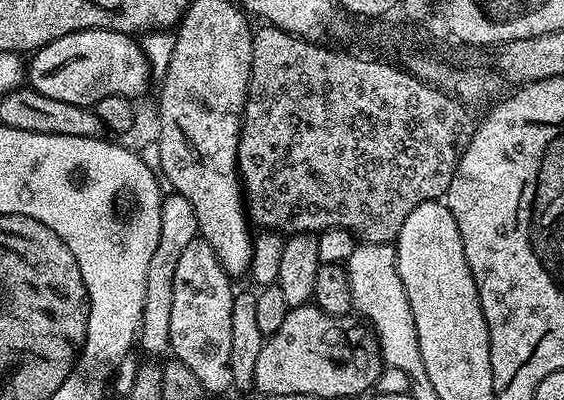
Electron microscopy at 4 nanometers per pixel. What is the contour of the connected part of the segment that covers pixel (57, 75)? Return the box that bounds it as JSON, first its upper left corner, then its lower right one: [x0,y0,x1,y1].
[25,30,153,108]

